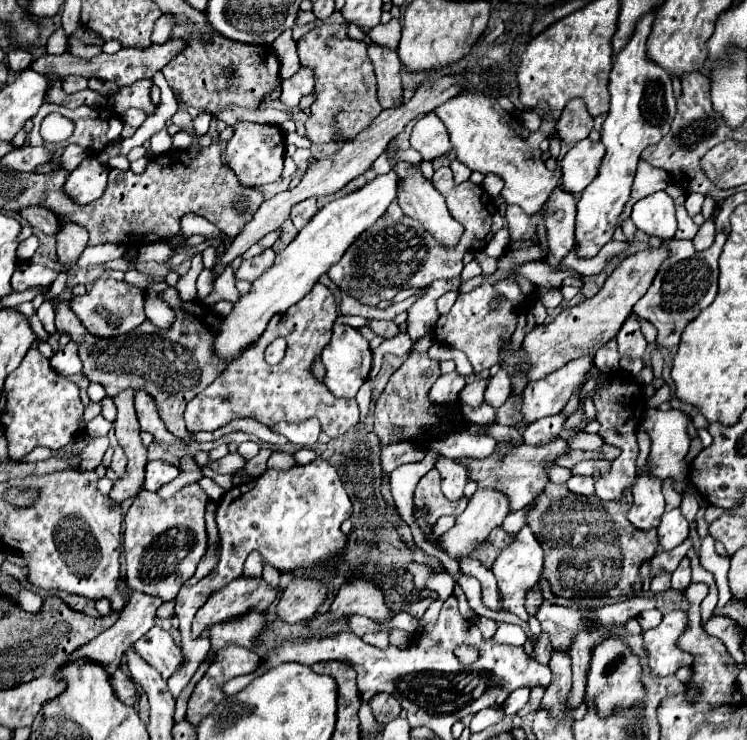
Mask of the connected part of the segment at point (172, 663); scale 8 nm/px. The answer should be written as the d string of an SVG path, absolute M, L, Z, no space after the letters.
M156 625L140 641L134 643L134 651L146 663L150 663L164 679L168 679L182 663L182 651L174 643L172 635Z

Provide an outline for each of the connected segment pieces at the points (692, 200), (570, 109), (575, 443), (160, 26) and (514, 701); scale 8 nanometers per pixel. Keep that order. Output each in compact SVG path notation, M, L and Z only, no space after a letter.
M689 193L685 201L685 208L688 215L692 218L701 212L702 204L704 202L704 195L700 193Z
M580 97L568 101L556 123L556 131L564 143L578 143L588 137L592 131L592 115Z
M580 431L574 439L568 439L570 447L572 449L600 449L604 445L604 439L600 439L602 435L598 433L586 433L586 431Z
M164 13L158 21L156 21L156 31L154 31L154 43L160 43L160 41L166 41L170 37L170 31L174 29L176 25L176 17L172 17L170 13Z
M520 687L514 690L502 705L505 714L508 716L516 715L528 702L530 690L530 687Z

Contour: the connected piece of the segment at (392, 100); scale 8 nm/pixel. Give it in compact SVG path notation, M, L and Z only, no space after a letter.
M370 43L368 57L376 69L376 77L380 85L380 101L384 101L384 109L394 107L402 99L400 59L396 57L396 51L378 43Z

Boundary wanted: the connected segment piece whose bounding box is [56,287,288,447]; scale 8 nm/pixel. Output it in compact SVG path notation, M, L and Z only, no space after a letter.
M166 287L158 293L162 301L166 301L174 313L176 319L168 329L156 327L150 319L146 319L142 325L138 325L128 335L118 337L96 337L92 335L84 323L72 313L68 303L60 303L56 307L56 329L58 333L68 333L70 339L78 345L78 355L84 363L82 373L92 383L100 383L106 389L108 397L118 395L126 387L132 387L136 391L144 389L148 391L156 405L162 421L166 423L168 431L182 439L194 439L194 441L214 441L230 433L230 431L246 431L258 437L264 443L272 443L272 447L282 447L288 443L286 437L280 433L274 433L268 425L258 423L256 419L236 419L230 421L220 429L209 433L190 433L184 425L182 413L186 403L196 397L200 391L204 391L206 385L210 385L224 369L226 361L218 357L214 351L214 339L216 339L216 327L222 325L222 319L208 307L204 307L200 301L182 301L176 287Z

